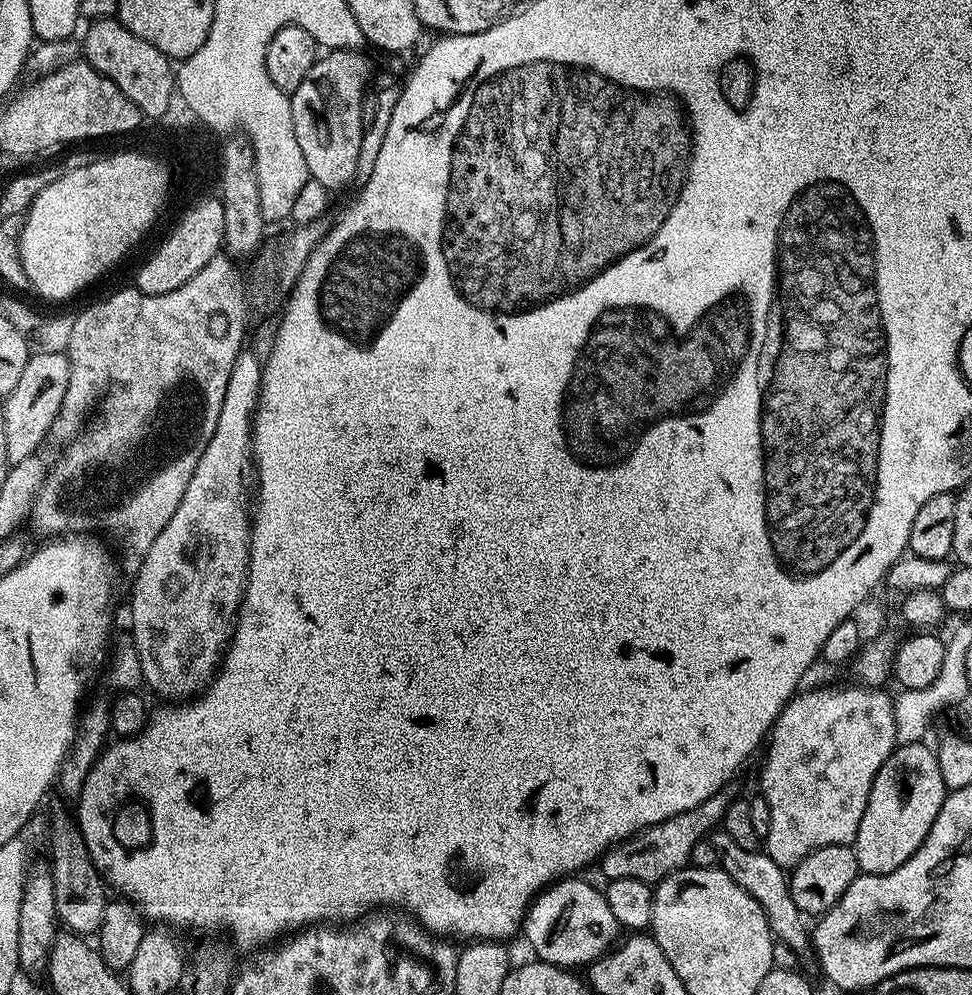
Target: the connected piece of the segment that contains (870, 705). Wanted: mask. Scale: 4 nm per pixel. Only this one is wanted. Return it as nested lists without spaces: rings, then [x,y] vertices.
[[[855,686],[856,688],[816,688],[813,692],[801,691],[788,701],[788,705],[780,711],[780,717],[772,725],[770,735],[766,740],[766,749],[768,753],[764,756],[764,769],[760,772],[759,791],[766,798],[770,806],[770,830],[766,837],[766,851],[768,857],[778,866],[785,870],[791,870],[796,867],[806,854],[818,850],[822,846],[831,844],[851,845],[858,834],[858,826],[862,822],[862,814],[866,814],[866,802],[870,798],[870,786],[874,786],[874,778],[878,770],[886,762],[888,755],[898,747],[895,738],[895,720],[893,697],[884,693],[883,687],[870,688],[867,686]]]

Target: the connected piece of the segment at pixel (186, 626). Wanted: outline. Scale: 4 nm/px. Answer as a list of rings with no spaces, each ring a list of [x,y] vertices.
[[[242,350],[238,354],[238,358],[234,362],[234,368],[230,370],[230,380],[226,382],[226,398],[222,398],[222,411],[218,413],[218,424],[214,426],[214,434],[210,438],[210,442],[206,442],[206,450],[202,450],[202,458],[198,458],[198,466],[194,466],[194,474],[190,474],[190,482],[186,485],[186,494],[182,494],[182,502],[178,502],[178,510],[174,510],[174,518],[170,518],[170,522],[166,522],[166,526],[162,530],[162,534],[158,534],[158,538],[154,538],[154,546],[150,546],[150,550],[146,554],[146,558],[142,562],[142,566],[134,573],[136,580],[132,584],[132,625],[130,631],[132,634],[132,641],[136,647],[136,653],[140,659],[140,675],[143,683],[148,683],[148,688],[152,692],[157,692],[161,696],[161,701],[164,702],[187,702],[200,695],[209,684],[212,683],[213,676],[216,675],[220,661],[224,658],[224,653],[228,650],[228,642],[232,638],[232,630],[236,626],[236,617],[240,614],[240,603],[244,601],[244,587],[248,581],[248,537],[250,535],[250,469],[253,467],[254,461],[252,459],[252,418],[256,415],[256,404],[260,401],[260,373],[262,371],[261,357],[256,357],[254,353],[249,350]]]

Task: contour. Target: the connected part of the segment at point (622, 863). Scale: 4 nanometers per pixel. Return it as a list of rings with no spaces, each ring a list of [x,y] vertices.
[[[728,790],[718,791],[706,798],[706,802],[694,806],[694,810],[674,814],[674,818],[666,818],[654,826],[642,828],[629,840],[612,845],[598,861],[598,868],[604,871],[603,879],[610,881],[618,878],[638,878],[655,886],[680,868],[689,867],[694,846],[698,846],[698,842],[705,839],[723,821],[733,799],[733,793],[728,793]]]

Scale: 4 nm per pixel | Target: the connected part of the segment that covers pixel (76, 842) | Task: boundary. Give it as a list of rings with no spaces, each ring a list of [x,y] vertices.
[[[60,814],[52,820],[52,864],[50,863],[52,881],[54,882],[54,902],[59,923],[67,931],[85,938],[99,933],[100,923],[104,921],[104,907],[109,897],[106,893],[106,881],[96,869],[96,863],[84,845],[84,836],[75,819]]]

